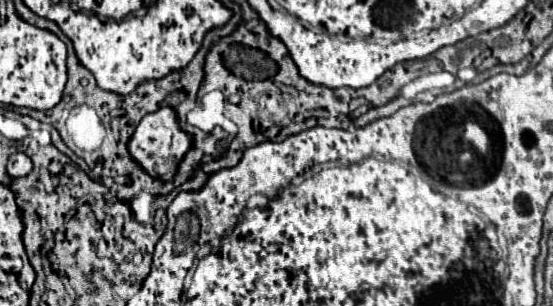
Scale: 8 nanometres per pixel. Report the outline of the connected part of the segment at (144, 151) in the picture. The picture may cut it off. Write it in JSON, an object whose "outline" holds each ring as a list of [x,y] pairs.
{"outline":[[[159,108],[157,112],[145,116],[137,126],[137,132],[133,134],[133,142],[129,144],[129,152],[133,160],[137,160],[145,172],[161,180],[173,178],[173,172],[177,172],[177,164],[181,162],[181,156],[185,156],[189,148],[191,148],[191,136],[179,128],[177,116],[171,108]]]}

